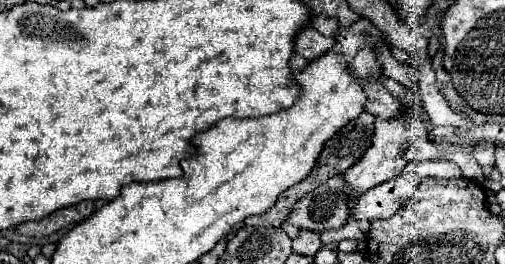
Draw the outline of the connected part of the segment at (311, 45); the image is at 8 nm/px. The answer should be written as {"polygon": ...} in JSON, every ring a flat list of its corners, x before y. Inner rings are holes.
{"polygon":[[304,26,302,32,298,32,296,42,294,42,294,50,298,54,302,54,306,60,314,60,318,56,322,56,324,52,328,52,334,46,334,38,326,38,322,36,318,30,314,30,312,26]]}

